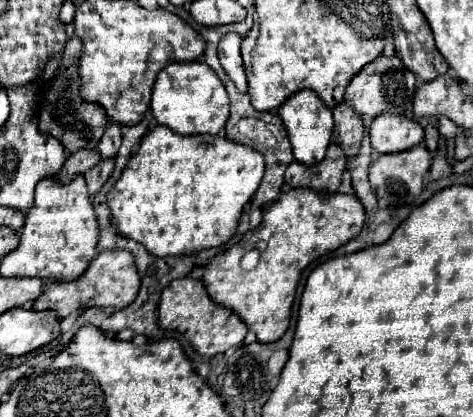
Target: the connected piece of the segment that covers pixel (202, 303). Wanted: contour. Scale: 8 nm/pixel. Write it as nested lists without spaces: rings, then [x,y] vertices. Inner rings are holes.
[[[177,278],[163,290],[159,302],[159,326],[163,330],[177,330],[183,334],[197,354],[205,358],[213,358],[219,352],[227,352],[229,348],[239,346],[249,330],[237,312],[213,302],[203,282],[193,278]]]

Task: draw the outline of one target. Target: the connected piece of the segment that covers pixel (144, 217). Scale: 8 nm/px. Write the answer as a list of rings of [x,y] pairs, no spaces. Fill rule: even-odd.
[[[161,124],[143,136],[139,148],[137,154],[129,158],[113,190],[109,190],[107,194],[111,220],[121,236],[145,244],[145,248],[153,252],[153,256],[165,258],[165,256],[185,256],[201,252],[205,248],[221,246],[237,232],[243,206],[255,194],[265,172],[261,152],[231,142],[223,136],[211,134],[181,136]]]

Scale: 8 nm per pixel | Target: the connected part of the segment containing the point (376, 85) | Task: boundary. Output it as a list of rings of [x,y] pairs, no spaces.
[[[379,56],[373,62],[369,62],[369,66],[365,66],[353,82],[349,82],[349,88],[345,92],[345,100],[347,100],[347,104],[351,104],[351,108],[359,116],[375,118],[383,112],[411,116],[415,84],[417,84],[415,74],[405,68],[405,64],[401,62],[399,56],[391,56],[391,58]]]

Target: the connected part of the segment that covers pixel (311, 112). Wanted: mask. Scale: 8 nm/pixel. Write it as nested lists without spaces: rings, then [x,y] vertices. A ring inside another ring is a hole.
[[[307,88],[301,92],[295,92],[293,96],[289,96],[289,100],[285,100],[285,104],[281,104],[279,116],[281,116],[283,126],[287,130],[295,160],[303,162],[303,164],[321,162],[325,156],[325,150],[329,146],[331,130],[333,130],[331,110],[321,102],[321,98],[313,90],[307,90]]]

